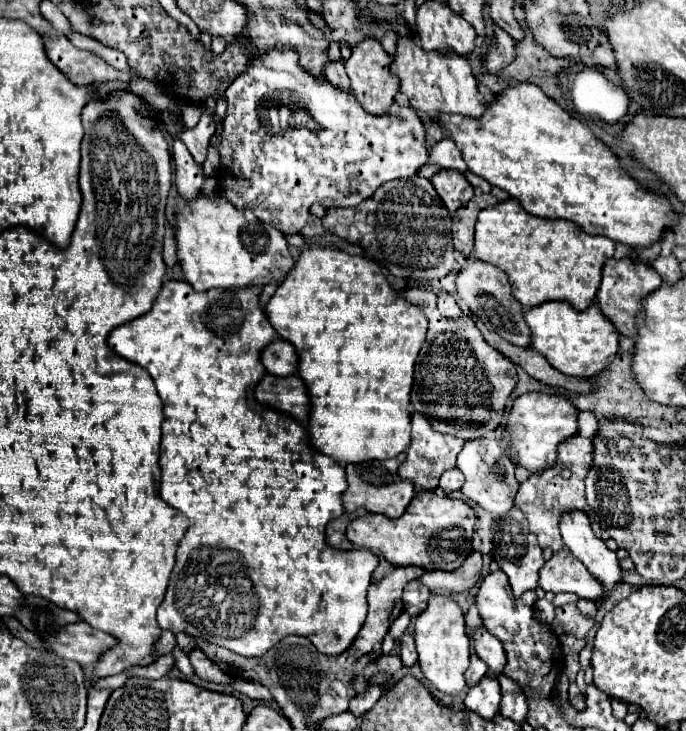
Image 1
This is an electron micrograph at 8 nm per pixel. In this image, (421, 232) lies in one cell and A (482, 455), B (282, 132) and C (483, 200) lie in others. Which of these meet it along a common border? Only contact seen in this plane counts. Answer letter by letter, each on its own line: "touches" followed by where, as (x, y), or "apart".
A: apart
B: touches (373, 192)
C: touches (451, 232)

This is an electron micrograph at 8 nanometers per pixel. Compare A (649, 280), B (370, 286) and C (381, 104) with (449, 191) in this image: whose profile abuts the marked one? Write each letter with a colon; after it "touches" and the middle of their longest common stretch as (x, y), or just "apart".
A: apart
B: apart
C: apart

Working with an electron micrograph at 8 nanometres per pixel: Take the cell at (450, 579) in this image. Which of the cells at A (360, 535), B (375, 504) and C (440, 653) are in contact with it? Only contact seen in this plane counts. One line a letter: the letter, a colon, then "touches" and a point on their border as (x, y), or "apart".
A: touches (452, 569)
B: apart
C: touches (444, 592)

